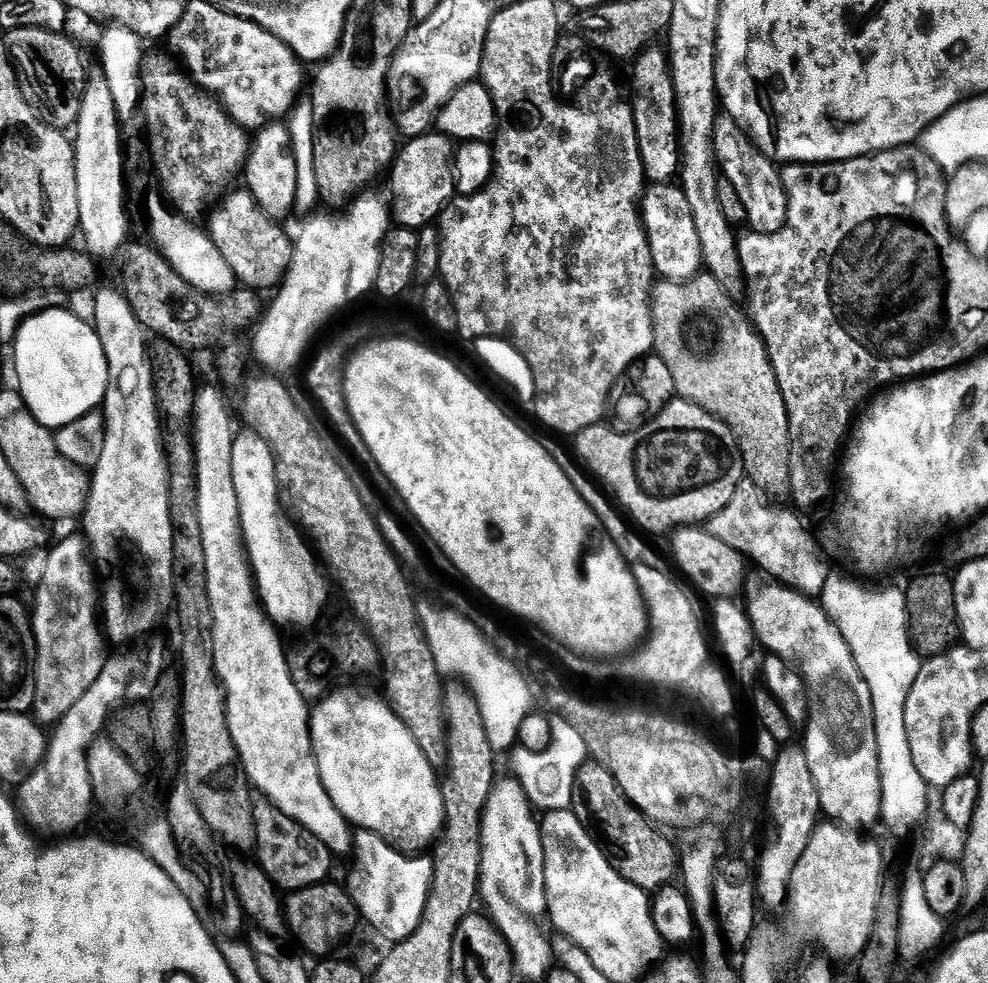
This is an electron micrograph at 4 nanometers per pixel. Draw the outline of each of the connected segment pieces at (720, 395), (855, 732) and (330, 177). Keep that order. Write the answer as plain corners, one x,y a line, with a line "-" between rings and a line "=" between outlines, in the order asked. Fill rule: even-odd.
697,274
688,280
661,279
653,283
650,305
654,352
670,369
676,396
702,406
736,435
740,454
744,458
747,479
756,481
756,485
769,498
787,497
790,493
790,466
788,453
784,449
787,449
790,442
790,422
786,402
782,398
782,390
778,386
776,371
768,357
768,347
764,345
764,339
756,331
745,309
740,309
728,297
724,288
727,287
709,274
=
749,577
744,584
744,594
746,590
746,602
744,601
744,609
748,615
749,622
753,626
755,641
764,646
767,653
773,656
782,658
791,665
798,673
800,673
800,680
804,686
804,693
807,694
808,704
808,719
805,720
804,730
806,734
802,747
807,754
807,761
810,767
810,774
814,777
816,787
818,787
818,796
821,806
821,811
825,817
836,821
837,823
846,826
855,826
862,828
862,825
868,824
872,821
876,822
880,814
881,806
881,778
880,778
880,763
878,762
877,752
877,732
874,726
874,708
873,708
873,694
871,693
865,679
862,678
861,671
858,670
857,663
854,662
854,656
850,653
850,646
846,645
846,640
842,638
841,631
834,626
832,620
824,612
823,605
820,605
815,599
809,596
804,596
800,592
794,591
792,588
787,588
783,584
778,584
775,581
=
357,10
349,11
348,17
344,20
344,33
340,35
340,44
336,47
336,51
319,65
320,68
316,72
316,81
312,84
312,96
310,102
314,106
313,116
313,170
310,173
311,179
314,179
317,192
321,198
330,205
331,209
343,209
363,188
363,184
374,179
376,172
380,172
389,167
392,161
396,158
398,151
398,129
395,119
390,111
388,100
388,75
391,72
392,63
402,46
404,39
407,38
409,32
414,27
411,11
404,12
356,12

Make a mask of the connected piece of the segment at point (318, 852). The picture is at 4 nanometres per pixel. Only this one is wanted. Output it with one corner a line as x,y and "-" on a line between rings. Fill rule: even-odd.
254,803
254,826
256,827
256,843
254,851
255,863
272,879
281,893
291,894
315,884
325,883
332,872
334,857
332,851
310,830
303,828
294,818
282,814
270,803

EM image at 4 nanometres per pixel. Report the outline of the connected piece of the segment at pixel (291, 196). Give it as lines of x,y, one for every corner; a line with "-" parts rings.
273,122
259,129
255,136
242,169
242,177
244,176
245,182
248,183
245,184
246,190
271,220
284,222
296,204
296,195
300,192
300,181
302,181
302,175
296,165
289,125
284,122

